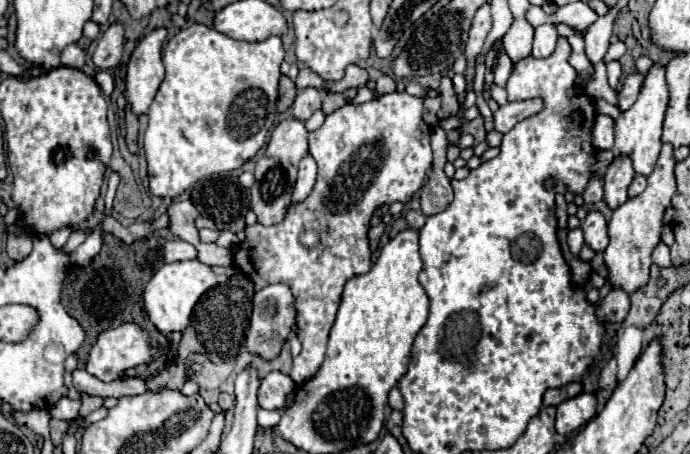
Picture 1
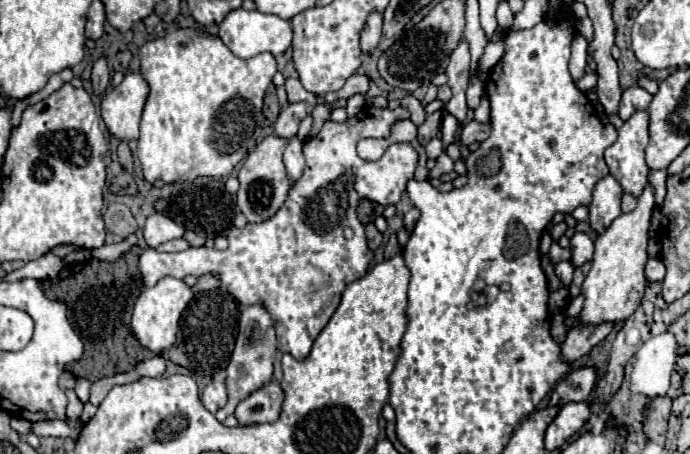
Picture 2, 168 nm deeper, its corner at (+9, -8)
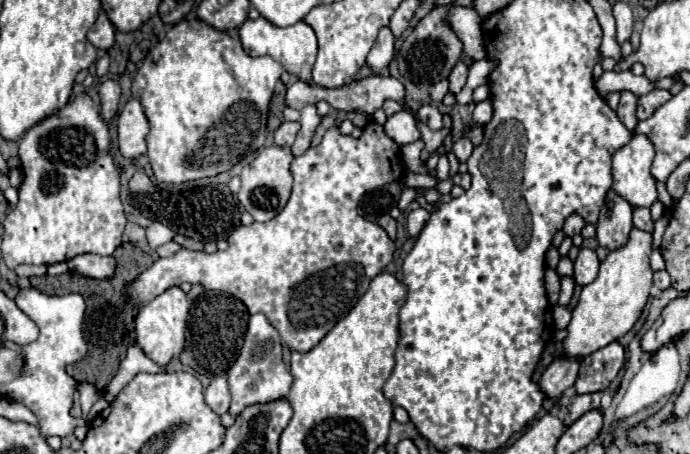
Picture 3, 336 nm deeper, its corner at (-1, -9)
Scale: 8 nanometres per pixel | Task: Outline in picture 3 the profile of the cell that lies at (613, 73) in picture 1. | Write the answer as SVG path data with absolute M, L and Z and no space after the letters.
M622 90L620 92L620 106L618 106L618 118L620 118L620 122L628 128L628 130L632 130L634 132L634 126L636 126L636 122L638 122L638 118L636 118L636 96L632 94L632 92L628 92L628 90Z

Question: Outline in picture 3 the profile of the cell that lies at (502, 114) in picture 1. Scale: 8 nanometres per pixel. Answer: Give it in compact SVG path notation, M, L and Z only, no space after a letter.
M462 136L462 138L460 138L458 142L454 142L454 146L452 146L452 152L458 156L460 162L468 160L470 154L472 154L472 150L474 150L474 144L472 144L472 140L470 140L468 136Z

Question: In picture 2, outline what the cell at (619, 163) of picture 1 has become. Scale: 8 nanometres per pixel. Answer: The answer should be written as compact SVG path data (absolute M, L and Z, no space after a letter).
M608 175L602 181L596 183L592 191L592 203L590 203L590 227L596 233L604 233L610 223L620 217L620 197L622 197L622 187L618 181Z

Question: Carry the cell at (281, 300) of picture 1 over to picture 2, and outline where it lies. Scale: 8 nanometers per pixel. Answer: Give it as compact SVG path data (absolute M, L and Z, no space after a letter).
M260 305L246 307L240 315L240 327L238 327L238 337L236 337L236 347L232 351L232 359L226 367L226 389L228 389L228 405L224 405L218 413L216 419L224 421L228 415L234 413L236 405L246 399L250 393L256 389L264 387L266 383L272 381L272 361L276 355L276 333L274 333L274 323L268 315L268 311Z

